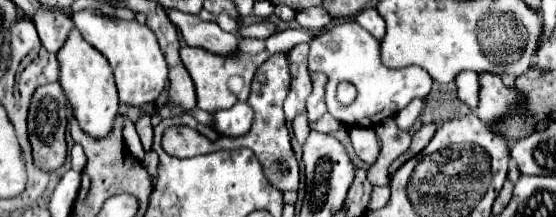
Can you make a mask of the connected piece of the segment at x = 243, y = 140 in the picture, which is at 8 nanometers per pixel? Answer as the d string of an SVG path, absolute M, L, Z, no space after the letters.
M280 51L276 55L272 55L268 61L262 63L262 67L258 69L258 73L254 75L252 81L252 93L248 97L248 103L254 109L254 121L252 121L252 129L238 137L238 139L220 139L222 149L236 149L236 147L248 147L254 151L254 155L258 157L266 179L280 191L296 191L298 183L300 183L300 171L298 171L298 161L296 155L292 151L290 145L290 133L286 129L286 121L284 121L284 111L282 111L282 103L288 97L290 91L290 51Z

